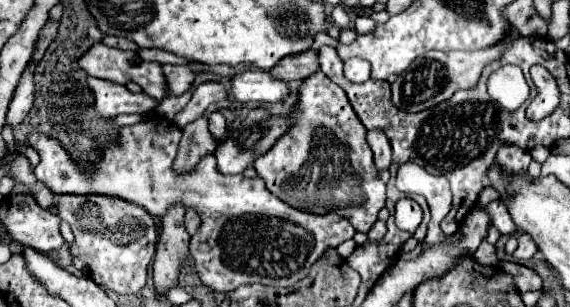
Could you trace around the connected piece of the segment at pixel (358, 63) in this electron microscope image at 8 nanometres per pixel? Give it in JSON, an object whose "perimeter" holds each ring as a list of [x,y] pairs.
{"perimeter":[[[347,59],[343,63],[343,73],[349,81],[353,83],[363,83],[369,79],[369,73],[371,73],[371,65],[363,59]]]}

